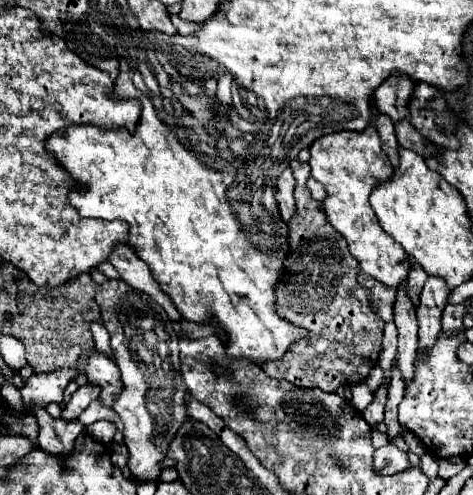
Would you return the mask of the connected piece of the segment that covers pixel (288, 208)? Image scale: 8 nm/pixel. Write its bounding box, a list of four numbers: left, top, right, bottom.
[277,169,295,223]

